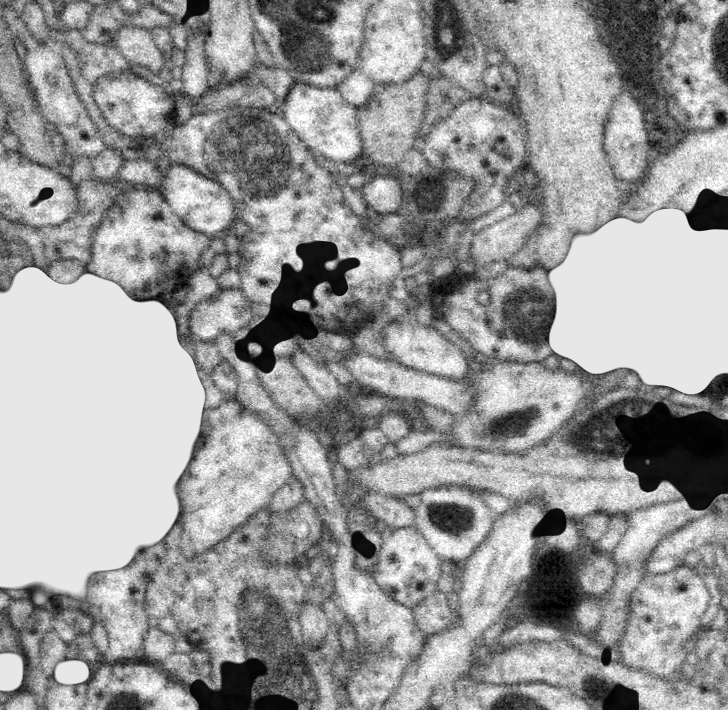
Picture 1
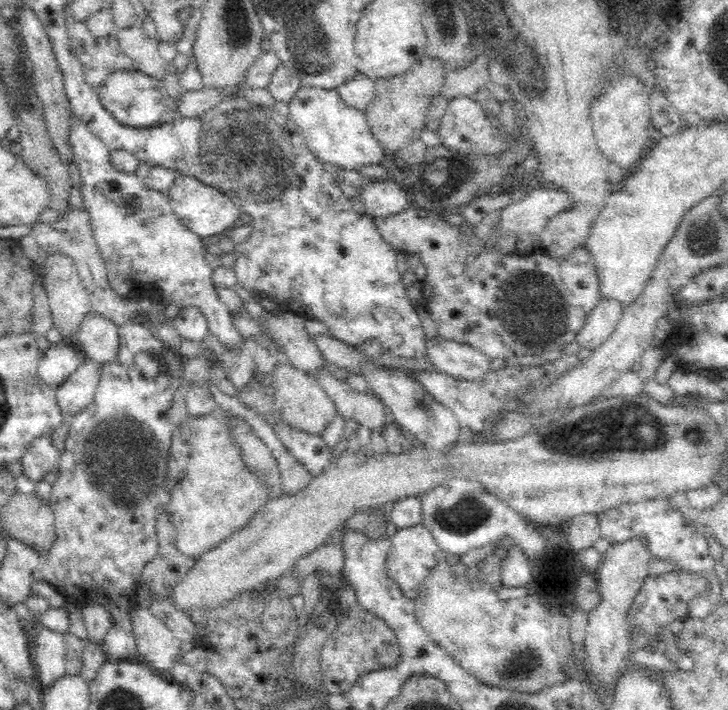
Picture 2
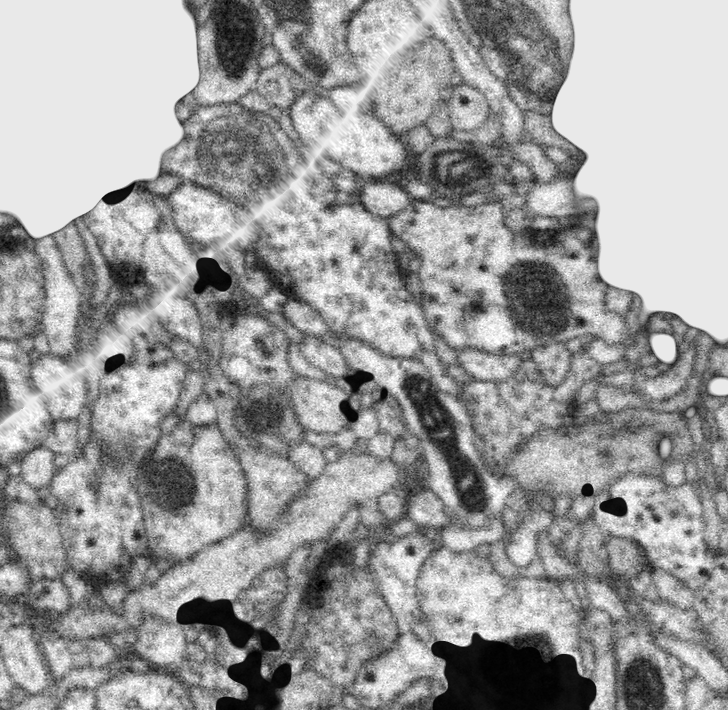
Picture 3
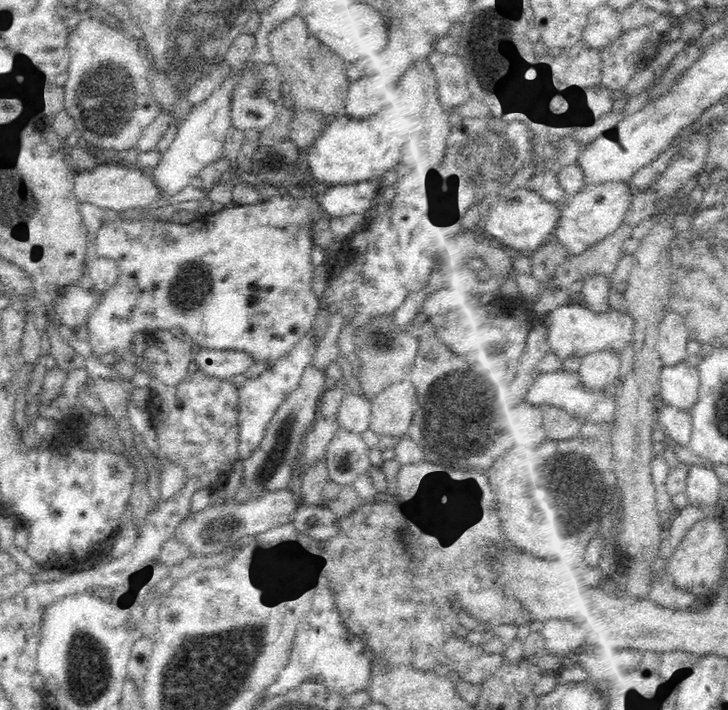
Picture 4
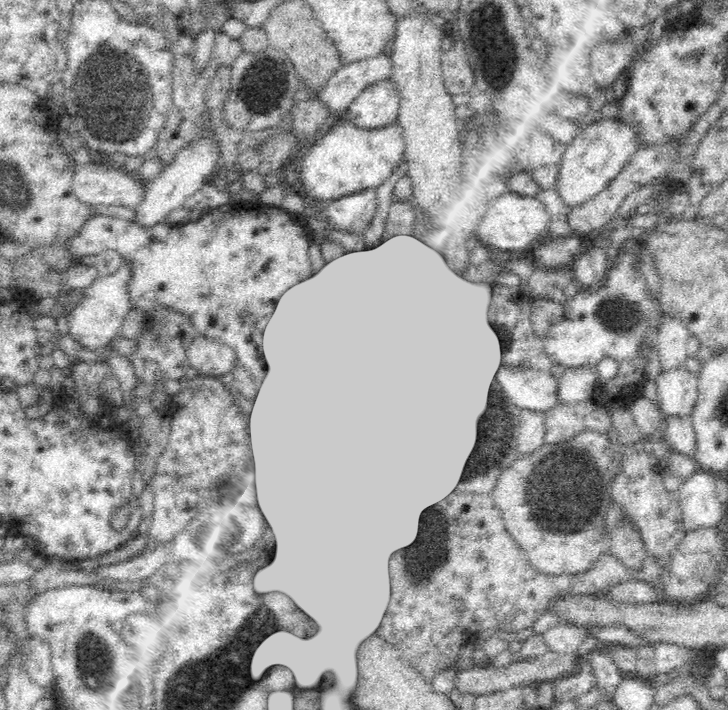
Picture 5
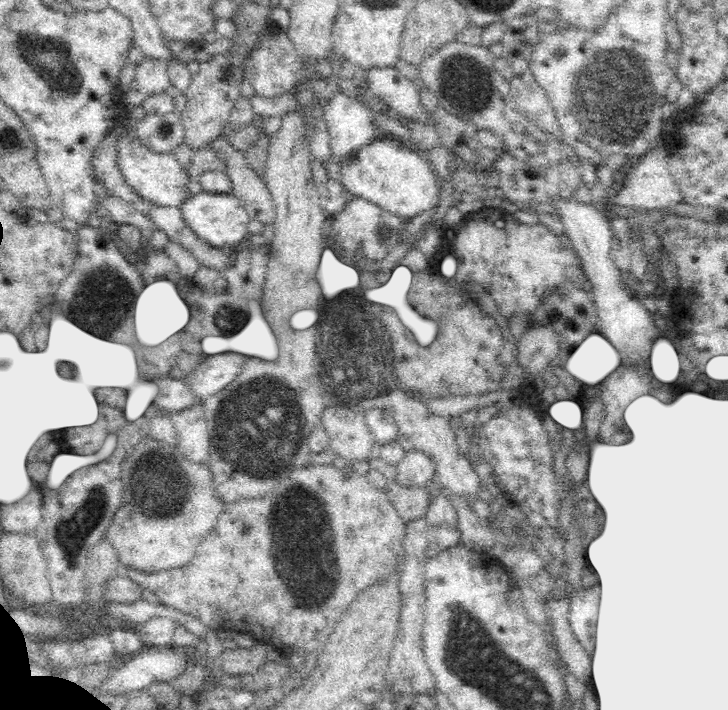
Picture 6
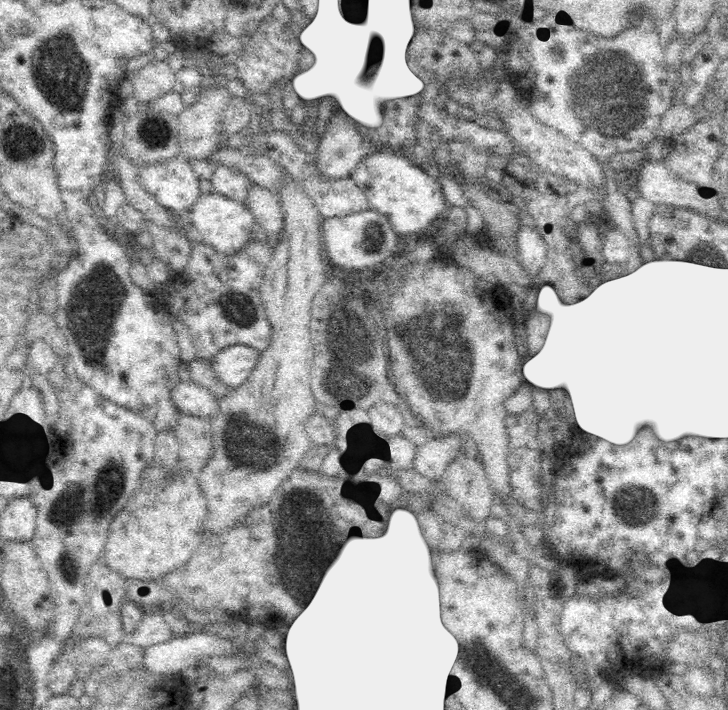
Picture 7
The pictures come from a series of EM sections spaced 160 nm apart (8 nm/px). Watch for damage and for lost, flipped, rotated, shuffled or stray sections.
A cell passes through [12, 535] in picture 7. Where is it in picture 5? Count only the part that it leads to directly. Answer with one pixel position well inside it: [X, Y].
[699, 506]

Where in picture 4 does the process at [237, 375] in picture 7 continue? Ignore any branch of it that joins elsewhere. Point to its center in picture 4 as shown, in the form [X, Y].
[560, 389]

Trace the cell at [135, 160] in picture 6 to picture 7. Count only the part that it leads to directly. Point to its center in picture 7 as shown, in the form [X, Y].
[174, 184]

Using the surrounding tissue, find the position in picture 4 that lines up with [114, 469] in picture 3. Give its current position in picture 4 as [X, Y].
[619, 478]

